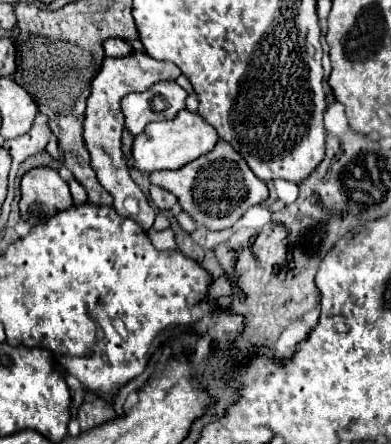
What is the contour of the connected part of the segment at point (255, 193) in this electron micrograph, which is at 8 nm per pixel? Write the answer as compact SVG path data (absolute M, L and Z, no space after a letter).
M218 140L218 144L208 154L188 162L178 170L152 172L150 182L174 192L178 204L182 204L182 210L192 216L198 226L208 230L230 228L250 206L262 204L268 198L266 184L254 176L246 160L226 140Z

